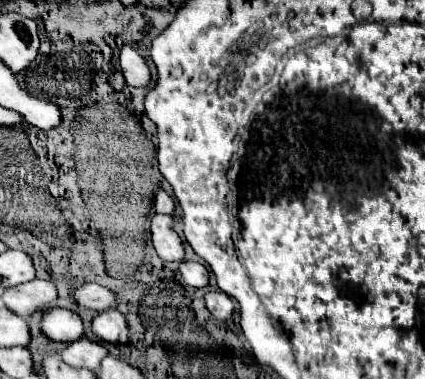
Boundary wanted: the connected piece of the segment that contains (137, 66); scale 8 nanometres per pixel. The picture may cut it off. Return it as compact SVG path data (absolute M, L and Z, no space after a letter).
M123 46L119 62L121 62L121 70L129 86L145 88L151 84L151 70L137 50L133 50L131 46Z

